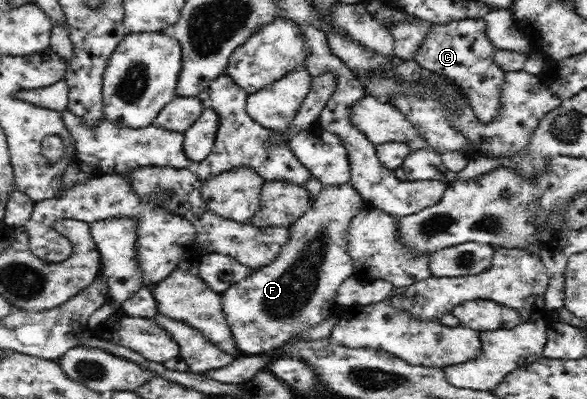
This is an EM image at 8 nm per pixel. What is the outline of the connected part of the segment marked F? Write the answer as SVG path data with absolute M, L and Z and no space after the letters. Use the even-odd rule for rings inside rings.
M351 180L345 183L322 184L321 191L310 197L309 209L286 228L287 240L281 244L273 261L255 270L247 279L233 283L227 289L220 291L226 323L239 354L252 356L272 352L275 348L280 348L293 340L309 325L317 325L327 316L336 314L332 304L336 289L348 275L354 273L353 259L348 253L348 232L357 215L368 207Z

